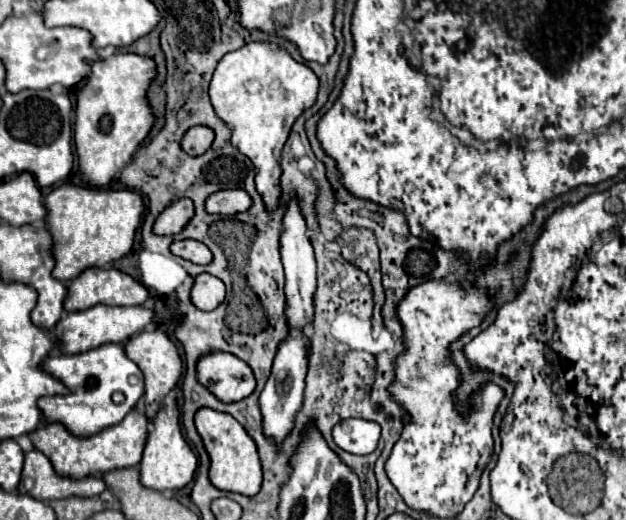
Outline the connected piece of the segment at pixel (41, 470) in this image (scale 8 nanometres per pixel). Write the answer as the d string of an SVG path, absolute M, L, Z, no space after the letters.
M32 449L30 453L26 453L22 485L24 485L26 493L36 497L38 501L64 499L70 495L92 497L106 489L106 483L100 477L90 475L90 477L82 477L82 479L72 479L72 477L58 475L54 471L50 459L38 449Z

